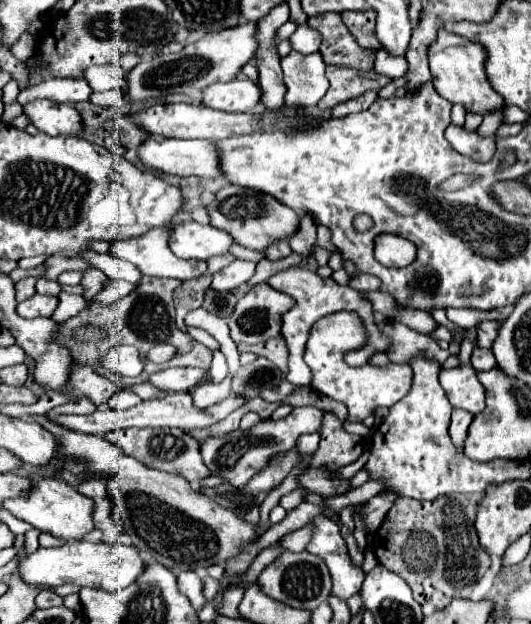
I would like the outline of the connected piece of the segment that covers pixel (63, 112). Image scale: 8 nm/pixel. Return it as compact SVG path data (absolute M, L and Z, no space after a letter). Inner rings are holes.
M35 99L23 105L23 113L29 121L47 135L79 135L81 117L73 105L55 103L49 99Z

